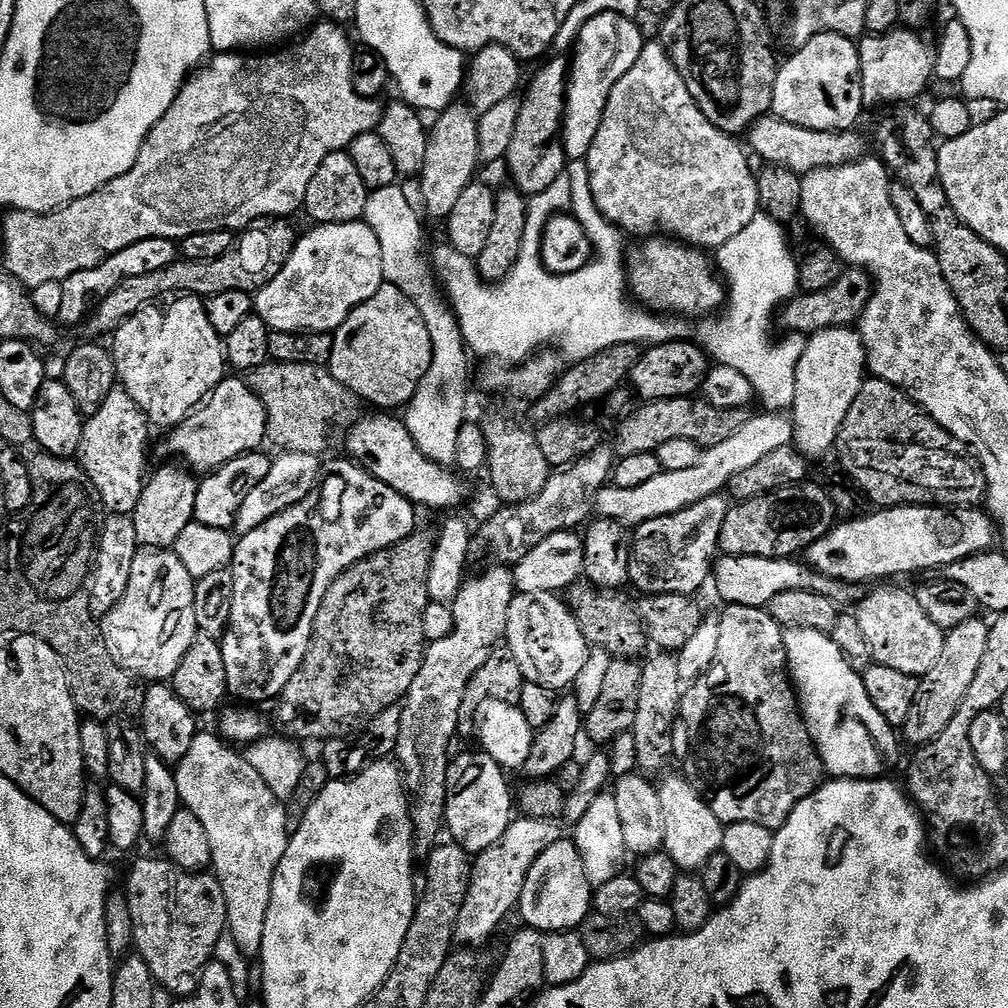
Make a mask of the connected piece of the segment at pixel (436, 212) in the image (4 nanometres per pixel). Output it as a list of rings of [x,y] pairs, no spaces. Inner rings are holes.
[[[453,102],[435,117],[436,125],[431,125],[426,142],[426,162],[422,166],[418,183],[424,208],[440,222],[447,221],[454,210],[462,190],[477,179],[476,168],[481,167],[478,150],[477,113],[467,103]]]

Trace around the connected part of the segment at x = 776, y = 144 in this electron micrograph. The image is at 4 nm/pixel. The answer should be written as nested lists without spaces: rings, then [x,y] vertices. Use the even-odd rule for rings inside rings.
[[[771,114],[756,121],[746,133],[747,147],[764,159],[765,165],[794,170],[801,174],[830,166],[846,166],[869,155],[868,144],[859,136],[859,131],[827,132],[794,126]]]

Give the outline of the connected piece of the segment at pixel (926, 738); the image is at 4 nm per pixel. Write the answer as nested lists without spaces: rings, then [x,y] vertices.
[[[974,615],[961,625],[947,629],[942,654],[934,670],[919,677],[918,694],[914,697],[914,706],[910,706],[910,714],[902,729],[902,736],[915,746],[934,742],[934,738],[938,738],[938,734],[950,726],[954,714],[958,714],[958,706],[962,706],[962,698],[966,698],[966,690],[970,690],[974,674],[978,674],[978,666],[982,666],[986,642],[990,642],[989,621],[980,619],[979,615]]]

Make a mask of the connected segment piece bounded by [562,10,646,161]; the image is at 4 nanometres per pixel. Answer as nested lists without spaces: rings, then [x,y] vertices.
[[[605,10],[597,16],[589,15],[588,21],[580,28],[580,37],[576,40],[576,57],[570,60],[570,75],[568,78],[568,102],[562,125],[562,143],[565,157],[569,161],[583,161],[587,157],[590,146],[594,142],[594,134],[598,134],[600,123],[606,110],[608,95],[622,76],[638,62],[638,54],[642,54],[646,37],[638,30],[635,19],[631,16],[619,16],[617,12]]]

